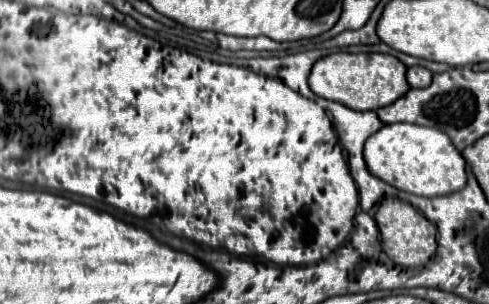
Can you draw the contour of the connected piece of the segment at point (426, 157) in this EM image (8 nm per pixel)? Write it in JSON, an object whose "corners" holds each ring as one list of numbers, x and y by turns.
{"corners":[[386,124,372,134,364,144,364,160,372,176,388,182,390,186,416,196,444,196,466,186,466,160,452,146,450,138,436,128,424,128,416,124]]}

